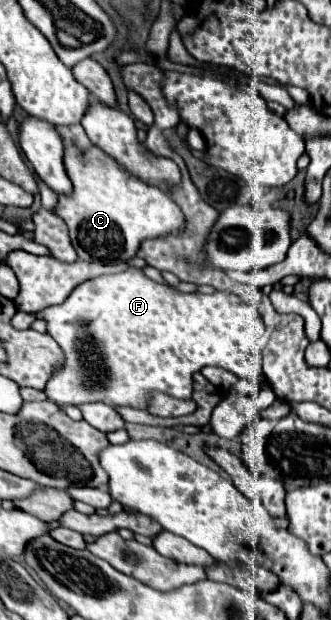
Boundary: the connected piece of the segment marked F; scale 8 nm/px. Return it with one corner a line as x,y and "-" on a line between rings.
130,269
78,285
64,303
44,309
38,317
48,321
48,333
64,351
62,365
54,369
44,389
48,399
60,407
100,401
114,407
146,409
154,391
188,401
192,399
192,375
206,365
222,367
254,385
264,379
262,353
268,333
262,315
232,293
182,293
166,283
154,283
140,269

